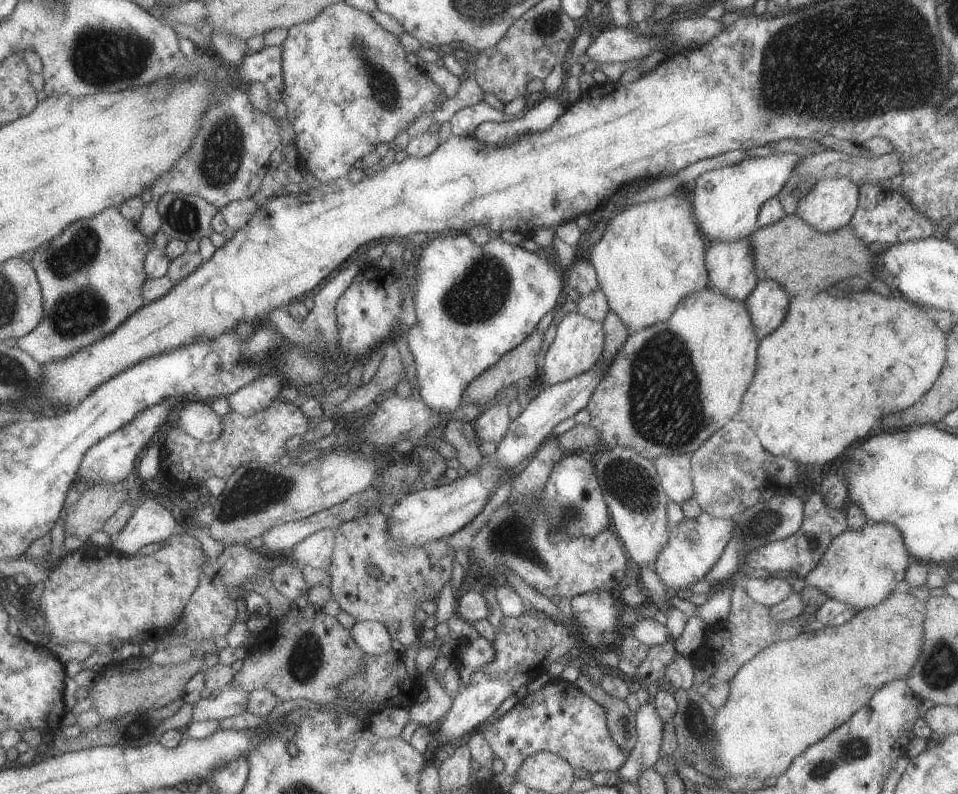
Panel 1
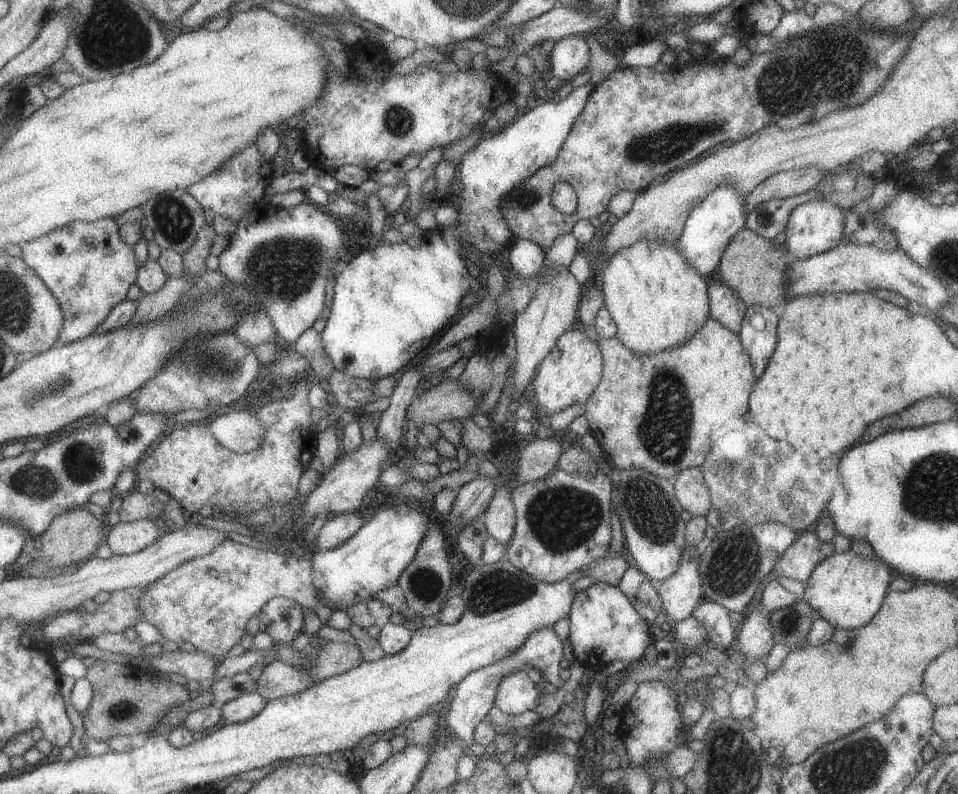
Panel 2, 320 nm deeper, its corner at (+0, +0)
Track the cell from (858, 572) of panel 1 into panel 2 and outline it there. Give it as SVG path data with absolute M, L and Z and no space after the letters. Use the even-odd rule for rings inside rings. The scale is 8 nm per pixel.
M851 550L833 553L813 568L802 599L812 608L815 618L826 620L835 629L858 629L877 612L893 575L877 558L862 557Z

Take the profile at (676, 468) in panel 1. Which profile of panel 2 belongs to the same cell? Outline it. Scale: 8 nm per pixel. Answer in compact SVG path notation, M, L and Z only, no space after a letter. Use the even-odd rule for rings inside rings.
M697 467L677 473L671 483L682 510L687 510L693 517L704 517L708 513L710 494L702 472Z

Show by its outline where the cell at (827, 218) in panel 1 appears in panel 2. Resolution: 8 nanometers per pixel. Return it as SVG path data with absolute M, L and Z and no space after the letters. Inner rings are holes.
M827 200L805 201L789 213L787 224L782 230L784 234L783 246L796 259L806 259L813 255L819 255L839 245L839 240L844 236L843 226L845 221L844 210L841 210L832 202Z

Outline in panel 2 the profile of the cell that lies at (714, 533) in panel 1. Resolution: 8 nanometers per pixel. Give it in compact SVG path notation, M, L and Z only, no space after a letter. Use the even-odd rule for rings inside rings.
M685 547L678 569L665 580L656 583L662 610L674 624L692 616L693 610L704 599L698 573L701 547Z

